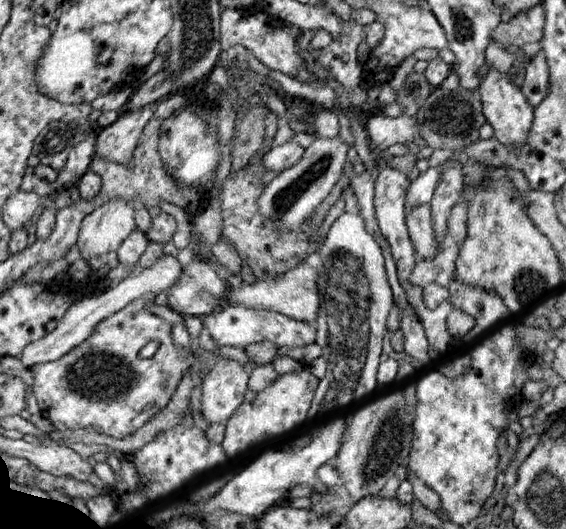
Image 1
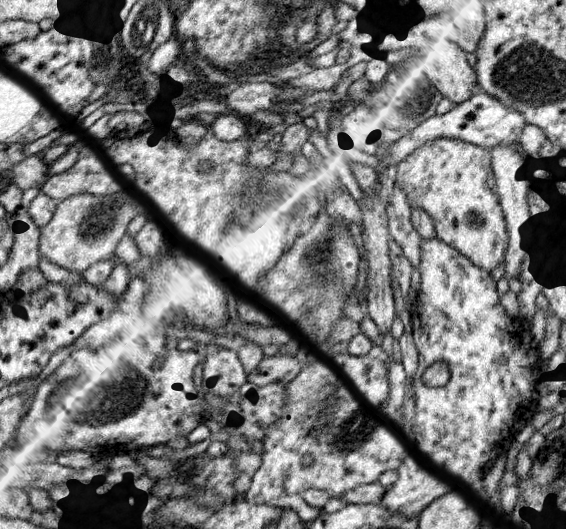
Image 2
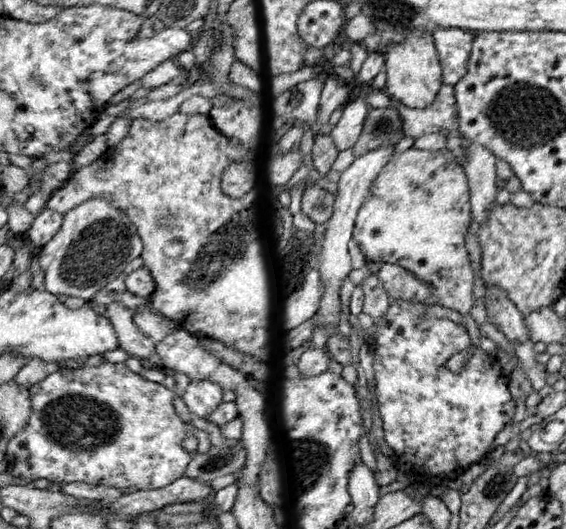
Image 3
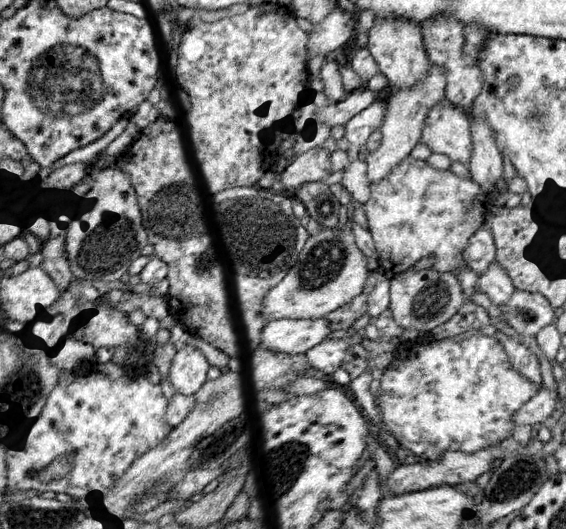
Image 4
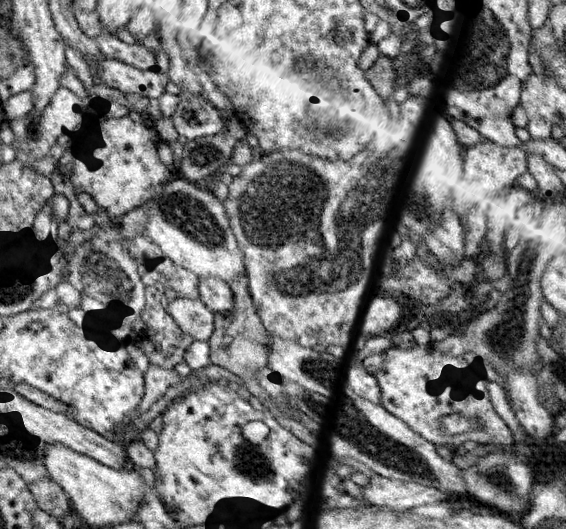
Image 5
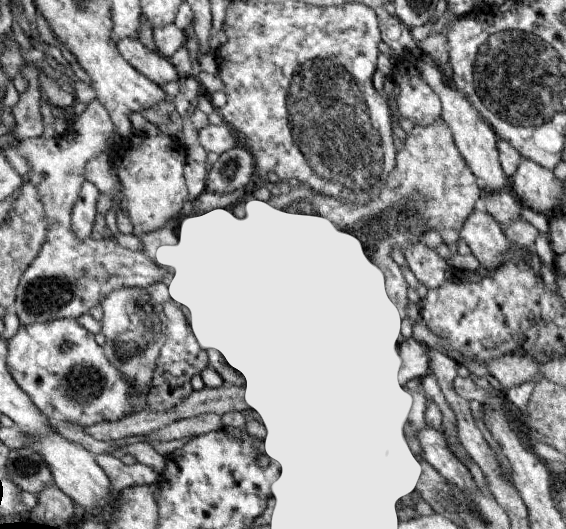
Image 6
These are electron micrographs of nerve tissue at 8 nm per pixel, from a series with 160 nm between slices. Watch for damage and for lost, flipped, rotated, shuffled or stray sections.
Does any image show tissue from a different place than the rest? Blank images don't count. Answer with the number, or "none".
none

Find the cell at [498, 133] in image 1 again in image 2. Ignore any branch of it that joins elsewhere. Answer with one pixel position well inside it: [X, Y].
[446, 65]

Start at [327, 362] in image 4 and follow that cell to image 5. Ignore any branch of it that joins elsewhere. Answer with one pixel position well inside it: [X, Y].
[192, 316]

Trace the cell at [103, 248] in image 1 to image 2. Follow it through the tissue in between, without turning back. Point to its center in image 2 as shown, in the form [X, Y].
[87, 227]

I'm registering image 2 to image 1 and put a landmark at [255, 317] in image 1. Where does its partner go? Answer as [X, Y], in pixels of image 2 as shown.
[244, 313]

